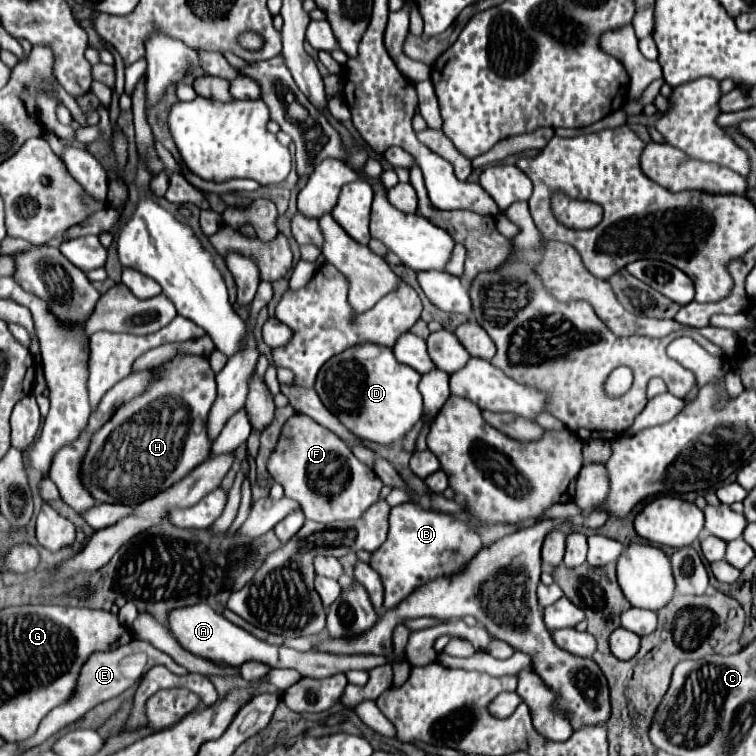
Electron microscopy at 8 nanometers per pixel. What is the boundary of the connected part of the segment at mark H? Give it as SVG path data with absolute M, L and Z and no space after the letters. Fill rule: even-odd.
M177 357L165 365L169 369L169 377L147 389L143 397L137 401L129 401L123 405L111 419L109 425L103 425L101 431L93 435L89 445L89 453L85 455L81 477L85 487L99 503L123 503L129 507L137 507L139 503L147 501L149 497L169 489L173 481L181 481L189 469L197 467L205 457L211 455L211 439L207 433L207 419L211 405L217 399L215 389L215 373L209 367L205 357Z

